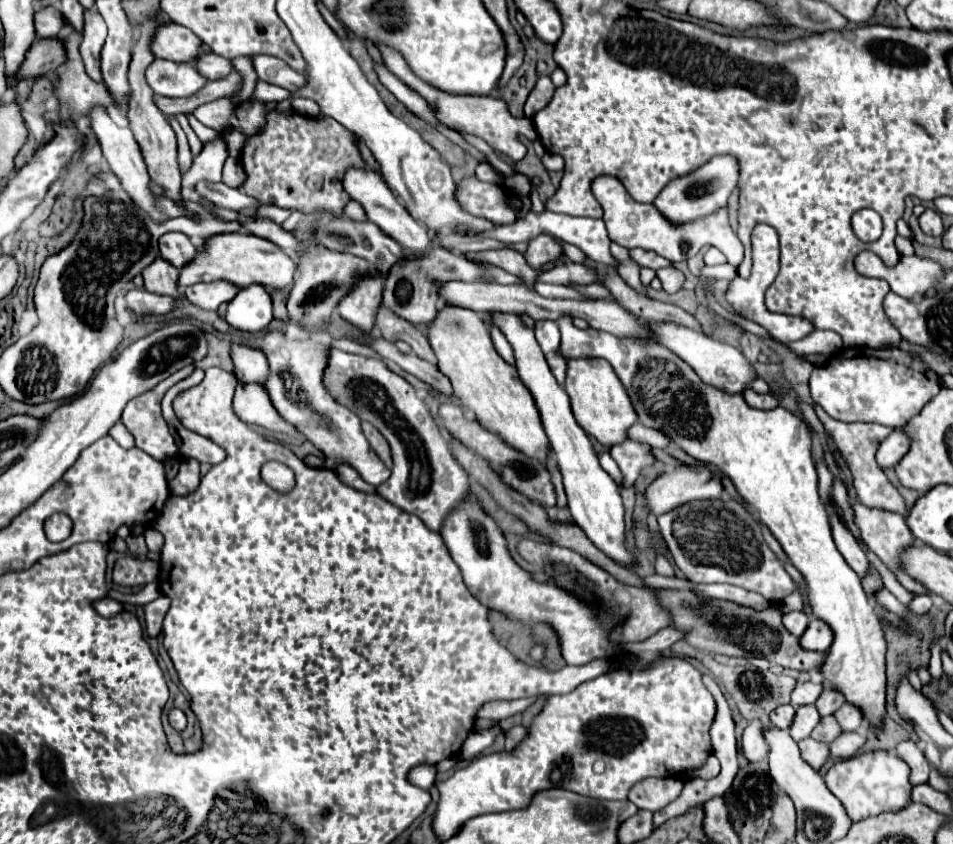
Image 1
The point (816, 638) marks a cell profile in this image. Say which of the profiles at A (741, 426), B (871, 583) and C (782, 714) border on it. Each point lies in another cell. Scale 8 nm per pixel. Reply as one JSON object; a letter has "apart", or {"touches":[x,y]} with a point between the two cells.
{"A":{"touches":[827,626]},"B":"apart","C":"apart"}

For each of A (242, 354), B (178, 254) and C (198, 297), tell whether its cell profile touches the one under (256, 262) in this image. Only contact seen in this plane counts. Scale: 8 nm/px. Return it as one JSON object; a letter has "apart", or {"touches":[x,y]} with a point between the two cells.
{"A":"apart","B":{"touches":[192,258]},"C":{"touches":[214,281]}}

